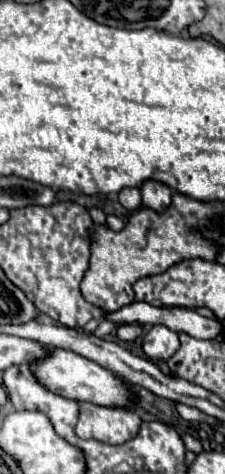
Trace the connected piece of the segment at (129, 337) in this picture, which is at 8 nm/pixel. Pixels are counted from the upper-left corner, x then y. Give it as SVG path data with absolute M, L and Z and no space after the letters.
M126 324L126 326L118 328L118 338L124 342L134 342L138 336L142 336L140 324Z

